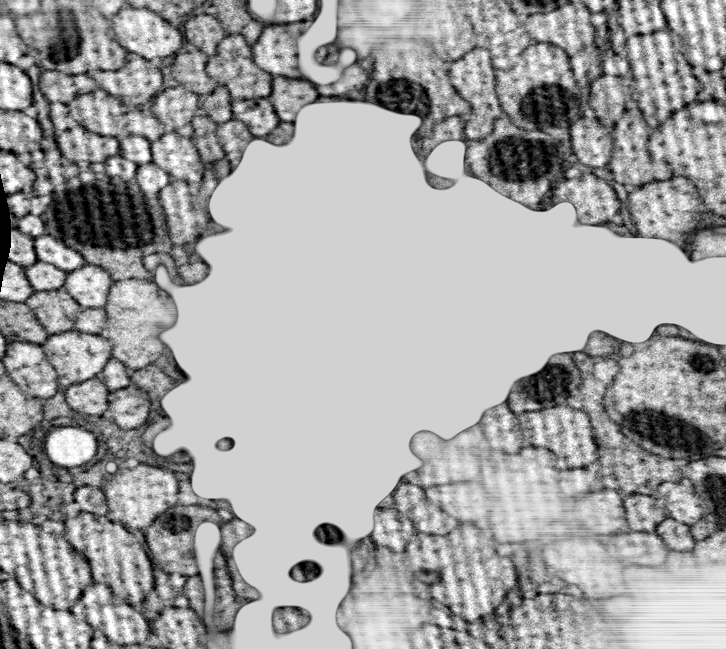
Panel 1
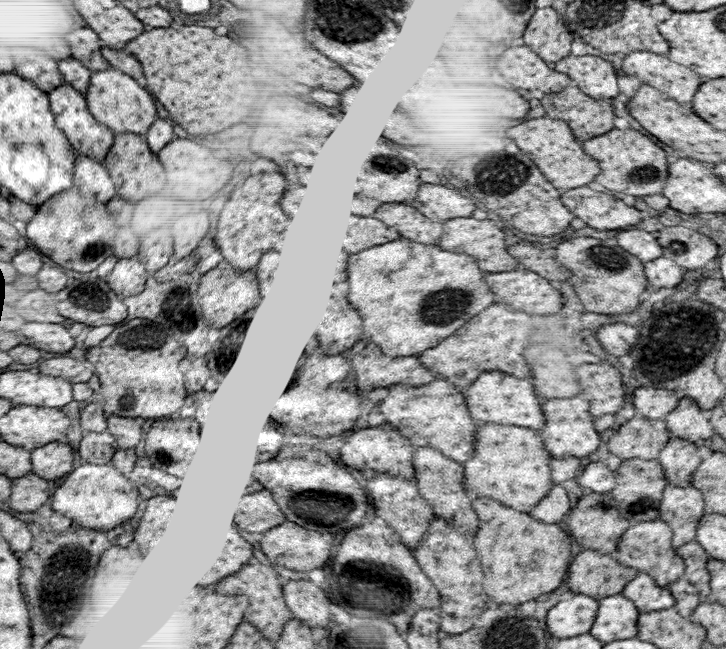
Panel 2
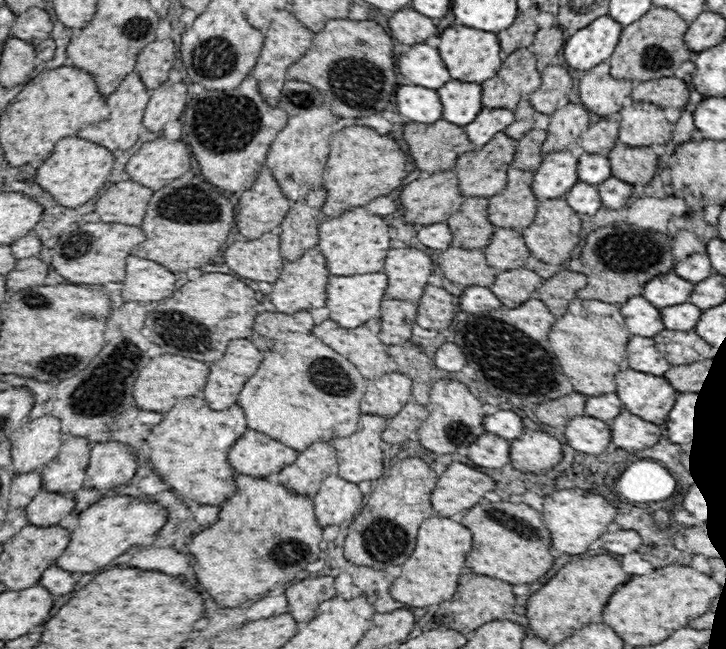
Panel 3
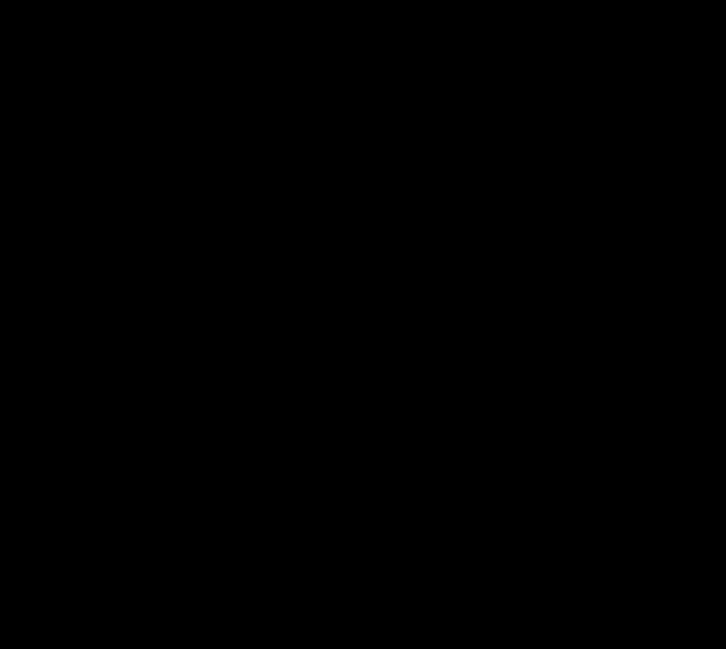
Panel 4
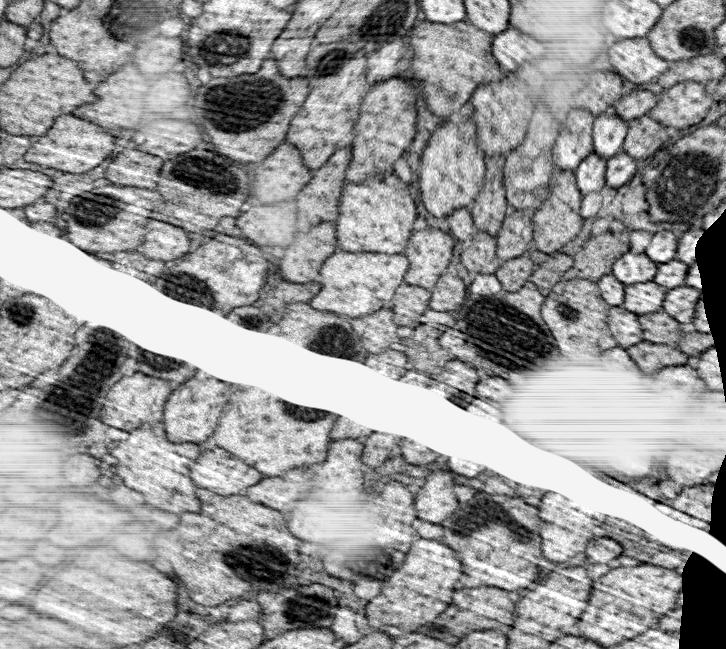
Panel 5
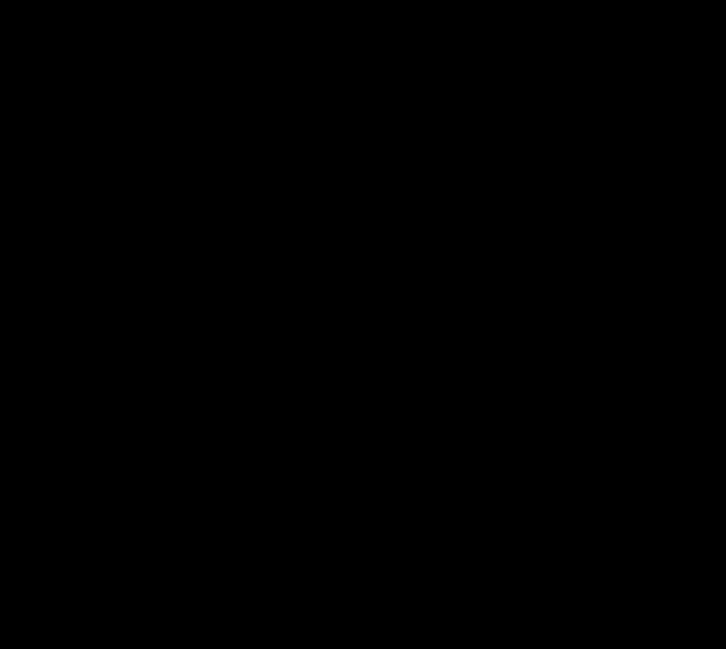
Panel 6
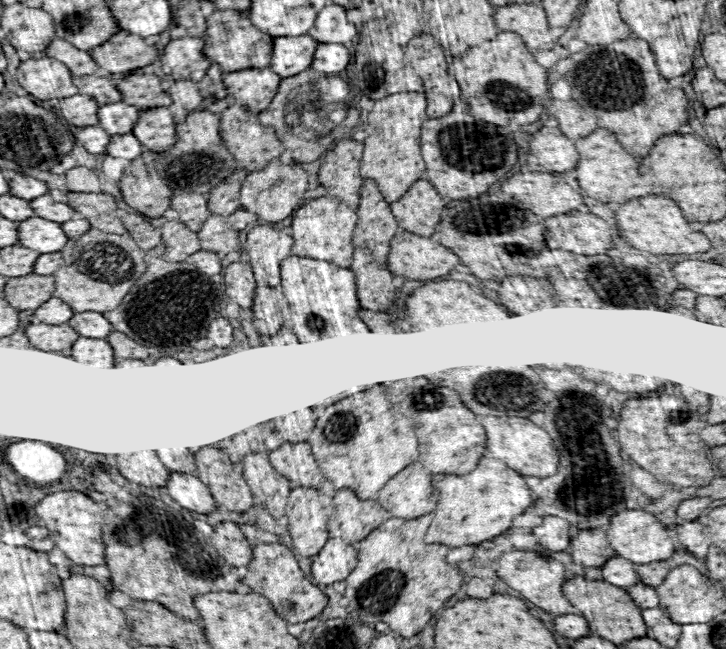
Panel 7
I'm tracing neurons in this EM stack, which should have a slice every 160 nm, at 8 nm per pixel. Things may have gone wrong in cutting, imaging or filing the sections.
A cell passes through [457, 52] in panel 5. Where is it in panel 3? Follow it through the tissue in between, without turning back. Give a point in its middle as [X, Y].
[434, 147]

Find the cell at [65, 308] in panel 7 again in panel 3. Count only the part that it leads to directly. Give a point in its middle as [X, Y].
[648, 397]

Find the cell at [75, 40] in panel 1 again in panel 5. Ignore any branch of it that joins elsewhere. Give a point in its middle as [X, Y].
[686, 28]

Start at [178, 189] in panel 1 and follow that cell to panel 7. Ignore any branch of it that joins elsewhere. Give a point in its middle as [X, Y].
[143, 190]

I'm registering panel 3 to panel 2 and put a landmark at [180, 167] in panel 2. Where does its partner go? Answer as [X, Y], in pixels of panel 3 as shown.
[93, 541]

